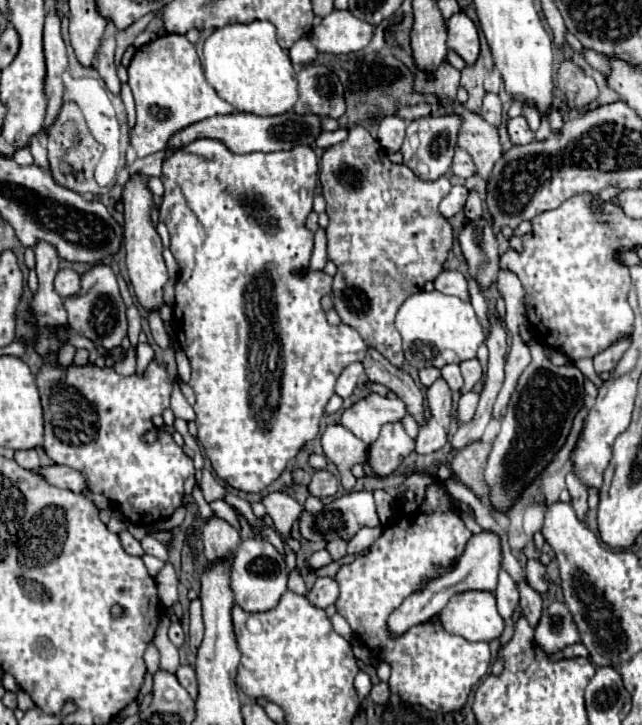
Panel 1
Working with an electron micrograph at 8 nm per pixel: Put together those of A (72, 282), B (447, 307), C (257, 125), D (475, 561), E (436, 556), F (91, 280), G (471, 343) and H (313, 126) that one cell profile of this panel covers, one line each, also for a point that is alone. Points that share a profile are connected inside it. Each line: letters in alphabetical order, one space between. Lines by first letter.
A
B G
C H
D
E
F

